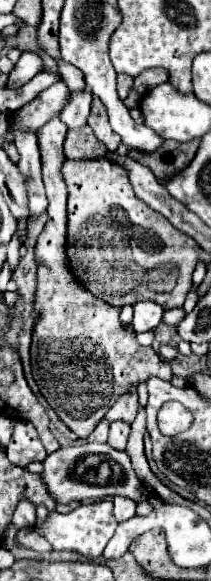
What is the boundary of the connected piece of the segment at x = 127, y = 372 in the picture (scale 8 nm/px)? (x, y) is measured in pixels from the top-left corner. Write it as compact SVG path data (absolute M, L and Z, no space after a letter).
M54 115L42 129L38 129L38 147L42 157L42 179L48 195L48 223L44 231L38 237L38 243L34 247L36 257L42 265L38 265L38 293L36 293L36 311L40 313L40 319L34 327L32 337L32 375L40 387L40 393L46 397L50 407L56 411L56 415L68 425L72 433L76 433L80 439L86 439L98 421L106 415L106 411L114 405L114 401L120 397L120 393L126 393L130 383L143 383L152 375L158 375L162 381L172 379L172 369L152 347L142 347L136 343L134 329L124 329L120 325L120 309L108 305L106 301L94 297L90 291L86 291L80 283L74 281L74 275L70 269L66 269L66 183L62 181L60 169L64 161L62 153L62 141L66 137L66 125L62 123L60 115Z

